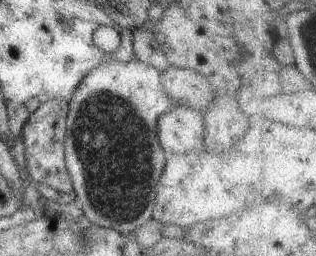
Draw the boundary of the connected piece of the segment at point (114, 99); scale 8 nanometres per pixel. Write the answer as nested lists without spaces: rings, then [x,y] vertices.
[[[133,59],[129,62],[103,61],[99,66],[96,66],[91,72],[86,74],[82,83],[74,92],[73,100],[68,104],[65,162],[73,183],[73,193],[76,195],[78,204],[80,204],[84,215],[90,223],[96,224],[104,229],[113,229],[122,234],[130,235],[138,228],[141,228],[148,220],[152,219],[157,194],[156,188],[164,173],[164,166],[166,166],[166,154],[164,154],[164,150],[162,150],[162,154],[156,154],[156,140],[158,140],[158,136],[156,136],[157,122],[162,114],[172,110],[176,106],[176,102],[164,91],[160,72],[151,65]]]

